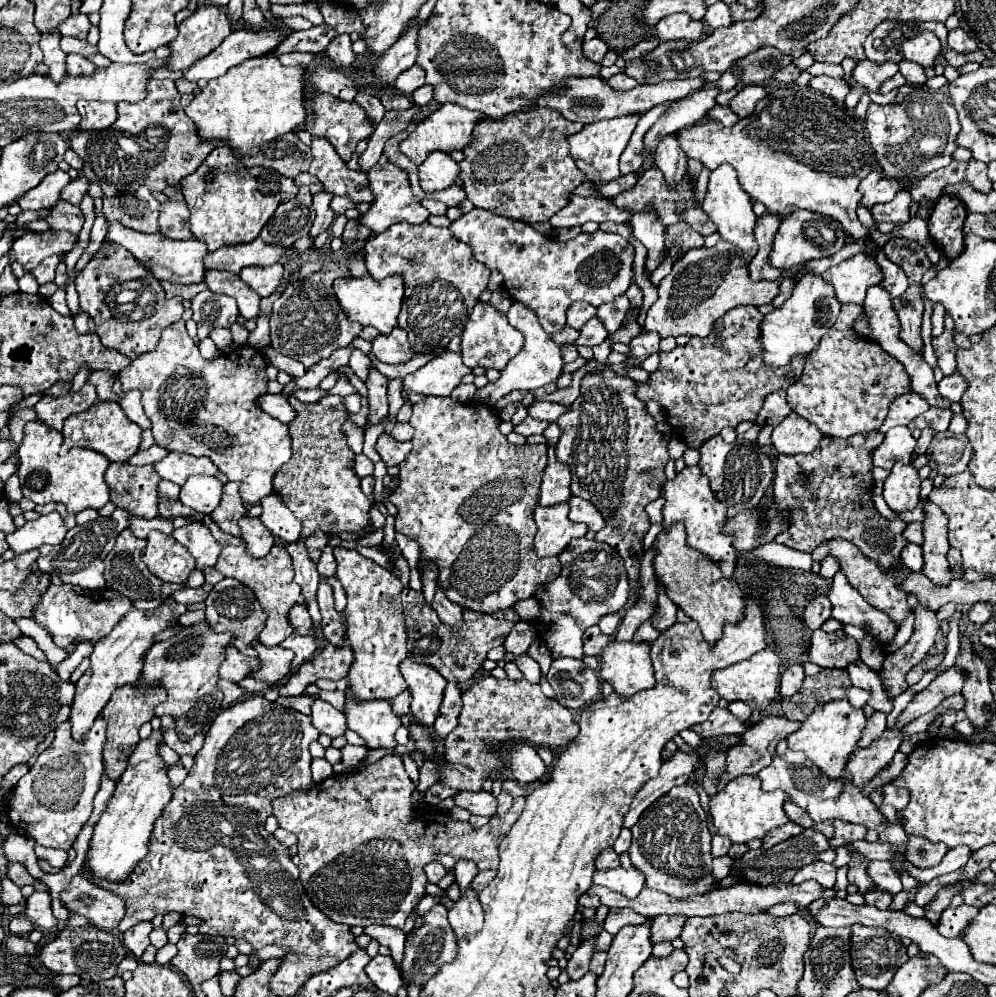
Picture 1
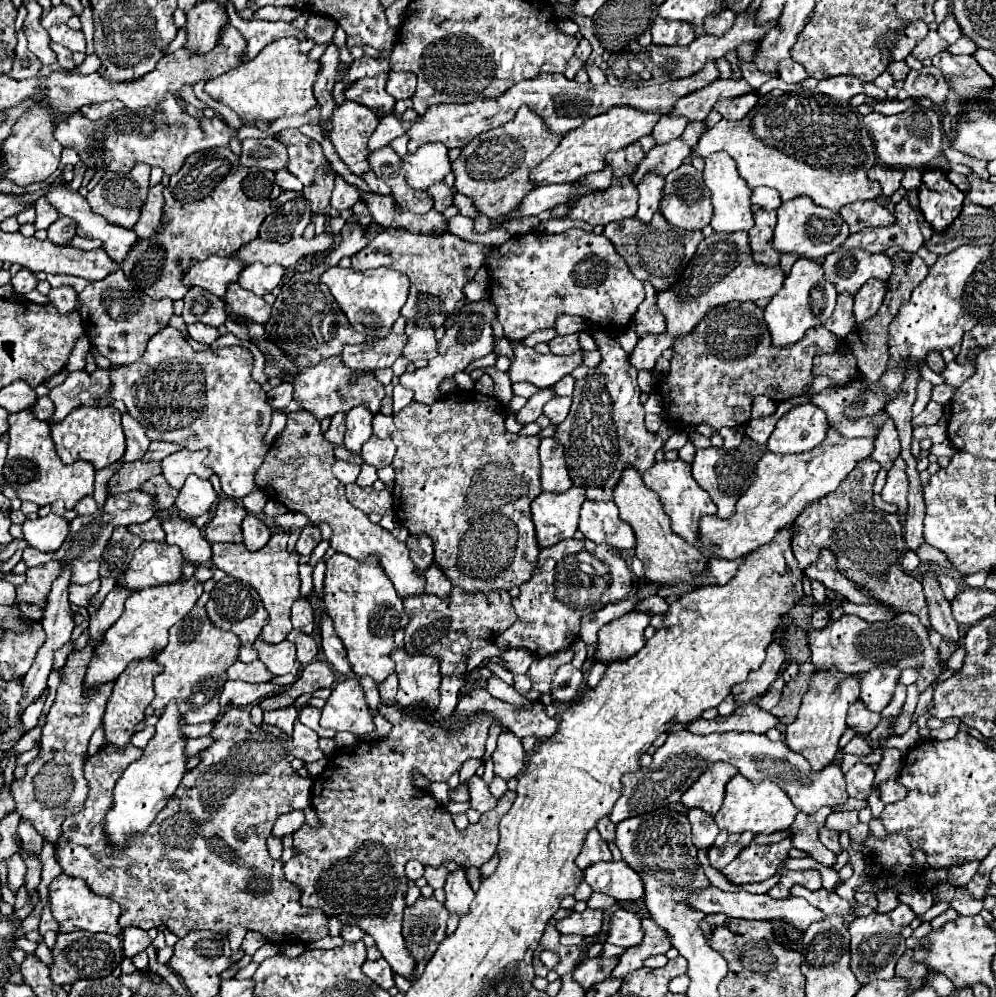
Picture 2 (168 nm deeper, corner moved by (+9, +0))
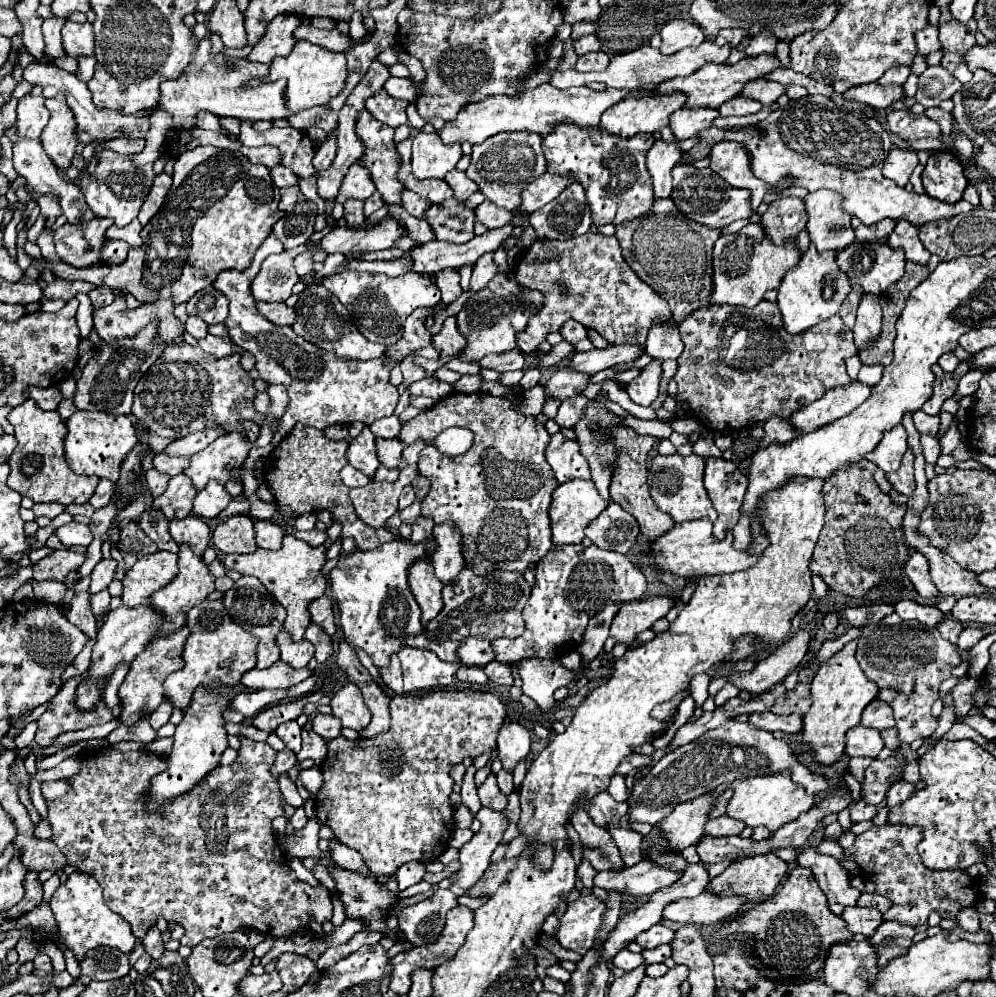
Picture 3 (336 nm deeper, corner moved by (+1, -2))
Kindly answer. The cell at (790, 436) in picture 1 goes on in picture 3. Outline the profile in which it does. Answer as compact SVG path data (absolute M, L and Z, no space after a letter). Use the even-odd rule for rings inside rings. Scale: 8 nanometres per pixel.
M852 382L850 386L844 386L844 388L832 388L820 400L796 410L790 416L792 428L800 436L814 432L838 420L840 416L850 414L858 404L862 404L868 398L868 394L870 394L870 388L860 382Z

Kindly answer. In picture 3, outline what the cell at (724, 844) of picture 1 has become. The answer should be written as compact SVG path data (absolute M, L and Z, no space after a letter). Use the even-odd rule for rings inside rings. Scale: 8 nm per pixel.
M718 816L718 818L712 818L704 832L708 836L732 836L732 834L740 834L744 830L744 822L738 822L738 820L732 820L730 816Z

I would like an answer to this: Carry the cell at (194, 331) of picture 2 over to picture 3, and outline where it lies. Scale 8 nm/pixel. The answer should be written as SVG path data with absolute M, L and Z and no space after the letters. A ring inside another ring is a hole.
M190 316L186 320L186 332L192 334L196 340L200 340L208 334L208 324L204 324L204 320L200 320L198 316Z

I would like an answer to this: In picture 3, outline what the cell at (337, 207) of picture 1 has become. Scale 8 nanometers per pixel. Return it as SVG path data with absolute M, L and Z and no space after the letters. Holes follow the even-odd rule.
M356 162L356 164L348 170L348 174L344 176L336 200L338 200L340 204L342 204L344 200L350 200L350 198L354 198L354 200L366 200L368 196L372 196L372 192L376 192L376 188L374 188L374 184L372 184L368 172L362 168L360 162Z

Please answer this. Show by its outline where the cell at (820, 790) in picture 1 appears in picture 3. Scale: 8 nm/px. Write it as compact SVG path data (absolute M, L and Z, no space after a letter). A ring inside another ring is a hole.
M728 720L724 726L716 730L708 730L698 740L664 754L644 778L636 780L632 786L632 796L628 800L628 806L630 806L628 816L630 816L630 822L658 824L680 802L692 800L700 794L706 794L722 786L728 788L734 780L778 774L778 772L790 772L792 780L804 786L812 796L826 796L830 792L830 782L822 774L816 774L808 766L804 766L790 750L786 740L776 740L770 732L756 730L746 722L740 724L740 722Z

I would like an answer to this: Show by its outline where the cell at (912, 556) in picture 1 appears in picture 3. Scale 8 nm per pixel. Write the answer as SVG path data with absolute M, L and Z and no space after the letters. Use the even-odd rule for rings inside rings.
M914 552L910 556L910 560L906 562L906 568L904 568L906 576L912 580L916 592L924 598L936 598L938 596L938 590L936 586L932 584L930 580L930 574L928 574L928 560L920 554L920 552Z

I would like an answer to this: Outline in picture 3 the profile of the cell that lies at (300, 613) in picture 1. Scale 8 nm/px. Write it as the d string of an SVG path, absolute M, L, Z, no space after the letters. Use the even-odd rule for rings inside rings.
M320 596L314 602L310 602L310 618L312 618L314 624L320 624L326 634L332 636L336 632L332 600L328 596Z

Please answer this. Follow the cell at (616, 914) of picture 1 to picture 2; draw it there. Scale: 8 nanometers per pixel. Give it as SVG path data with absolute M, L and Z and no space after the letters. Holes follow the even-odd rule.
M618 910L612 916L612 924L608 928L606 942L622 946L622 948L630 948L630 946L638 946L642 938L644 938L644 930L636 914L628 910Z

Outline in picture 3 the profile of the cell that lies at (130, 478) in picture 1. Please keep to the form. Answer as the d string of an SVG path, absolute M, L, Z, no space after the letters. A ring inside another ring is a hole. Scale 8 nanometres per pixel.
M156 454L154 460L152 460L152 464L154 464L154 468L160 474L178 476L188 466L188 460L186 458L172 458L172 456L166 456L166 454Z

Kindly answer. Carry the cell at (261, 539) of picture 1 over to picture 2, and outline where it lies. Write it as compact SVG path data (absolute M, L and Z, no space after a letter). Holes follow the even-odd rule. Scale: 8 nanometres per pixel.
M248 514L244 518L242 532L244 532L244 546L252 552L264 548L272 536L272 530L268 528L268 524L262 522L260 518L256 518L254 514Z

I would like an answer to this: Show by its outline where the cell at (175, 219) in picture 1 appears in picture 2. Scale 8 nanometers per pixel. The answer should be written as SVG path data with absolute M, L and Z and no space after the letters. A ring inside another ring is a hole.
M156 184L148 190L148 198L140 208L140 218L134 224L134 232L140 238L150 238L156 228L160 226L160 218L162 218L162 206L164 206L164 198L162 198L162 184Z

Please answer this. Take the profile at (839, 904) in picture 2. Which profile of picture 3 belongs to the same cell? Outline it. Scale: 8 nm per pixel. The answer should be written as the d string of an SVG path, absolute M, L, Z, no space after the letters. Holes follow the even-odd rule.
M844 908L842 920L852 934L864 934L866 938L874 934L874 930L882 924L882 914L874 908Z

